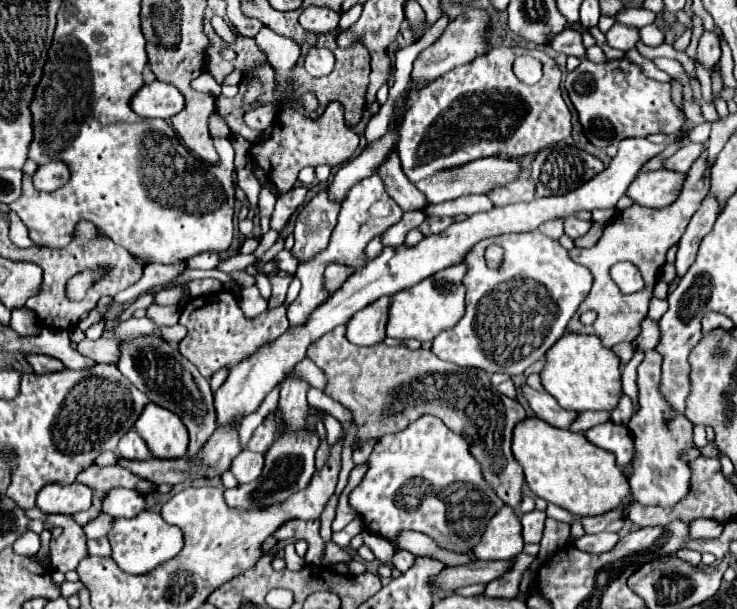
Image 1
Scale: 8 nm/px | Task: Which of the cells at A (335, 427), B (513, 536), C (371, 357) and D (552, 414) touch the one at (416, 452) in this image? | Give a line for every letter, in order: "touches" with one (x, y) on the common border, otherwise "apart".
A: apart
B: touches (489, 520)
C: touches (465, 441)
D: apart

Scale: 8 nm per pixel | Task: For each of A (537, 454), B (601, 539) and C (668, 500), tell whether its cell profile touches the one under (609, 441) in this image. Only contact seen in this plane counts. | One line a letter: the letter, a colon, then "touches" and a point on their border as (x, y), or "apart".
A: touches (603, 449)
B: apart
C: touches (632, 440)

